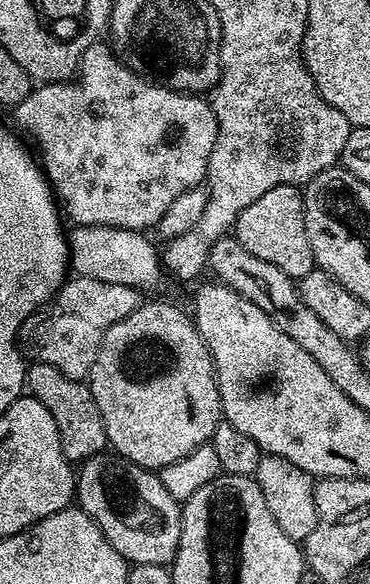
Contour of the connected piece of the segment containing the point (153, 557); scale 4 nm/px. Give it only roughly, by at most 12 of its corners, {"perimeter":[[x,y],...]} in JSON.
{"perimeter":[[110,451],[77,466],[76,501],[131,566],[169,566],[180,503]]}

